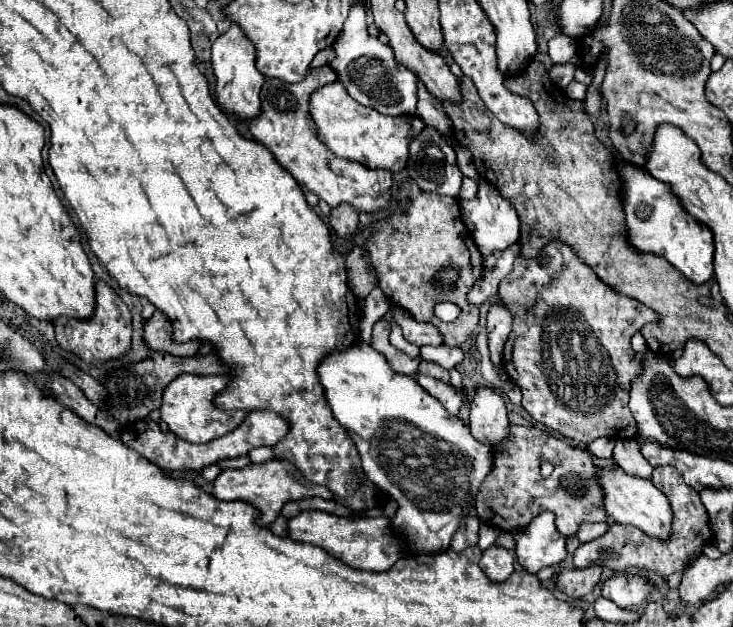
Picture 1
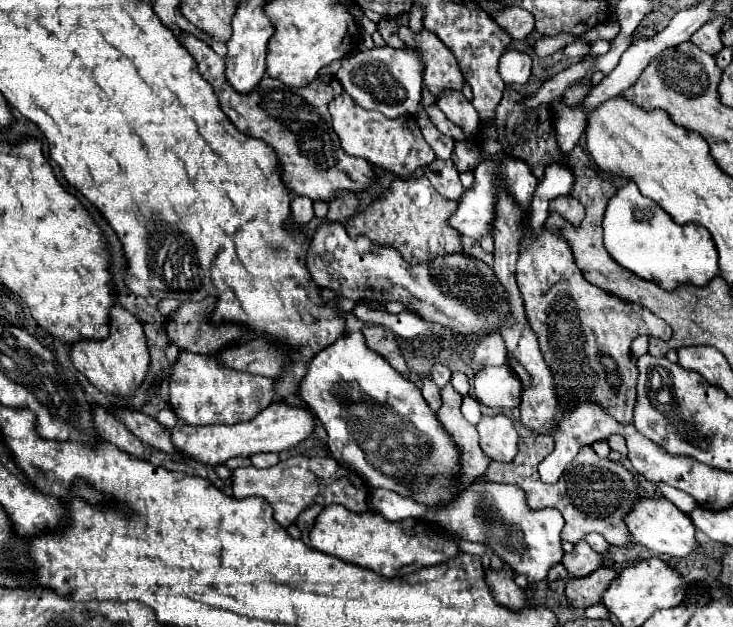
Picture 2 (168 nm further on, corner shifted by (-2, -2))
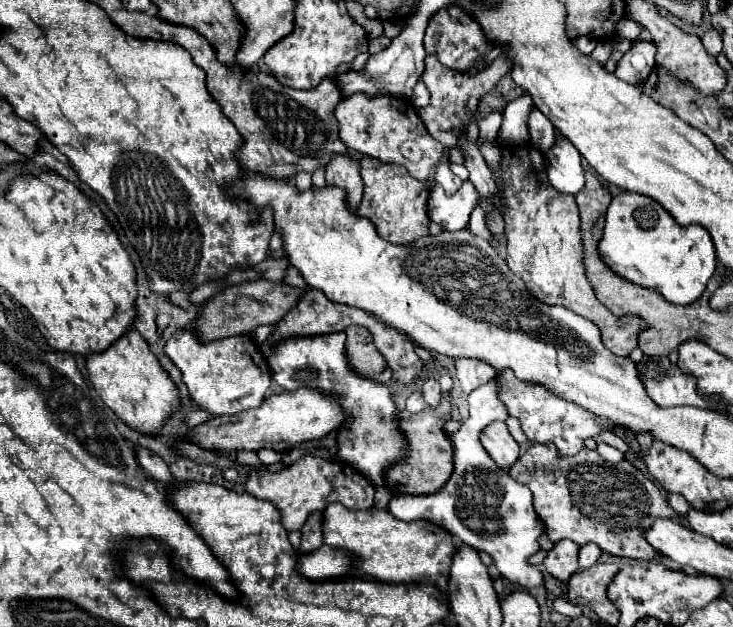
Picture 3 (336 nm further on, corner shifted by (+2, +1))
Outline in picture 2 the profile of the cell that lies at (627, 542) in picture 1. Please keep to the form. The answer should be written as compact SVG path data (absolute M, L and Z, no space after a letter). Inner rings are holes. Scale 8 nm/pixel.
M579 541L571 553L563 555L563 565L573 577L585 577L593 569L597 569L603 563L603 555L591 551L591 547L585 541Z

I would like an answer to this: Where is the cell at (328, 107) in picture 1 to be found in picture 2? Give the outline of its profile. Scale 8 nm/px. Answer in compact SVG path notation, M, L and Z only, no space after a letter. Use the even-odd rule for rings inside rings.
M341 93L329 103L329 113L331 113L333 131L339 135L343 151L351 157L361 157L373 163L375 167L381 167L381 169L393 171L395 175L405 177L405 175L411 175L417 167L431 163L435 157L433 149L421 135L417 119L411 115L389 119L379 111L367 111L357 107L353 99L349 99L349 95L345 93Z

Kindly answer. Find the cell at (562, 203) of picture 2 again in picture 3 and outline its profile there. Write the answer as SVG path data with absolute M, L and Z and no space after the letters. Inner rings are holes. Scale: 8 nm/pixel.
M499 144L503 190L501 202L505 206L505 234L507 234L507 266L525 280L529 292L545 304L559 304L571 312L591 320L599 330L605 348L617 356L629 356L637 346L641 332L639 320L633 316L613 316L595 296L593 286L585 278L583 266L583 238L577 202L571 194L557 192L547 180L547 160L533 146Z

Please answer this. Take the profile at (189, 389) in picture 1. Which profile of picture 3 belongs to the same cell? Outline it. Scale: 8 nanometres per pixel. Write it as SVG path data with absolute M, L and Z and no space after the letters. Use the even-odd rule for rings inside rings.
M177 330L165 344L165 354L183 372L183 382L195 404L213 416L239 414L257 408L271 384L271 372L261 348L251 336L231 336L213 342L201 342L193 330Z

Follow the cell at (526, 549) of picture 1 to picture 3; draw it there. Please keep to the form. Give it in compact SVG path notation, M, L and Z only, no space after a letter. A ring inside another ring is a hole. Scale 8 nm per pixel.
M491 380L487 384L483 384L481 388L473 390L469 394L469 418L461 424L461 428L451 434L451 444L453 444L453 464L457 464L453 468L451 478L447 480L447 484L429 496L395 496L389 502L389 512L397 518L401 518L403 522L413 522L413 520L427 520L433 522L441 528L445 528L449 534L453 534L457 540L461 540L463 544L475 548L475 550L483 550L487 552L497 570L501 572L501 576L505 576L509 582L519 584L521 588L535 588L543 584L543 574L539 568L529 566L527 558L531 554L535 554L539 550L539 542L537 538L545 532L545 524L541 524L539 516L533 512L533 504L531 504L531 492L529 488L525 488L521 482L513 480L509 476L507 470L499 468L497 464L493 464L491 456L485 452L485 448L481 446L479 434L485 426L489 426L495 420L507 420L509 414L505 412L505 406L501 404L501 400L497 400L497 382Z

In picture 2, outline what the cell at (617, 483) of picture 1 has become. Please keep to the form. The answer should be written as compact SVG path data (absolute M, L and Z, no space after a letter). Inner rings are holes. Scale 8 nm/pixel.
M641 497L633 503L629 513L625 515L625 525L631 533L631 537L647 547L649 551L655 551L657 555L669 555L669 557L687 557L691 553L699 553L697 541L695 541L695 527L681 509L677 509L669 499L665 497Z

